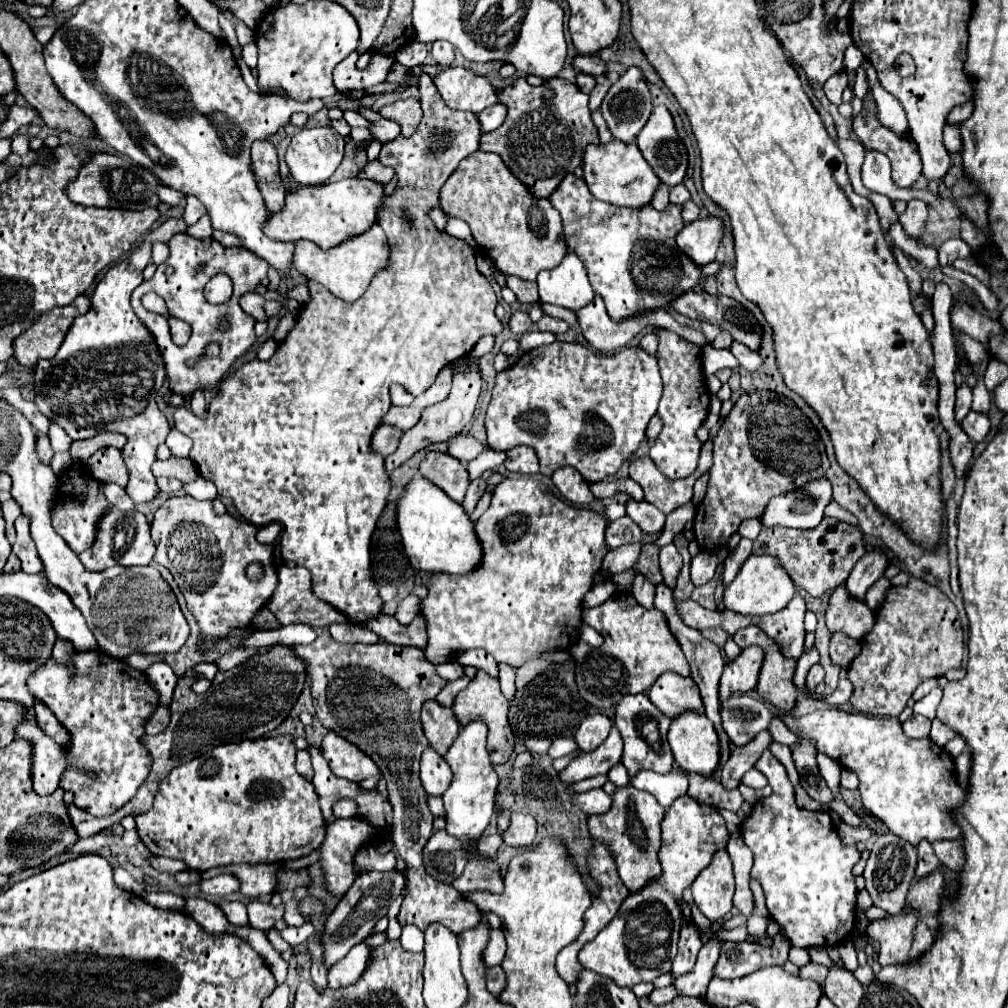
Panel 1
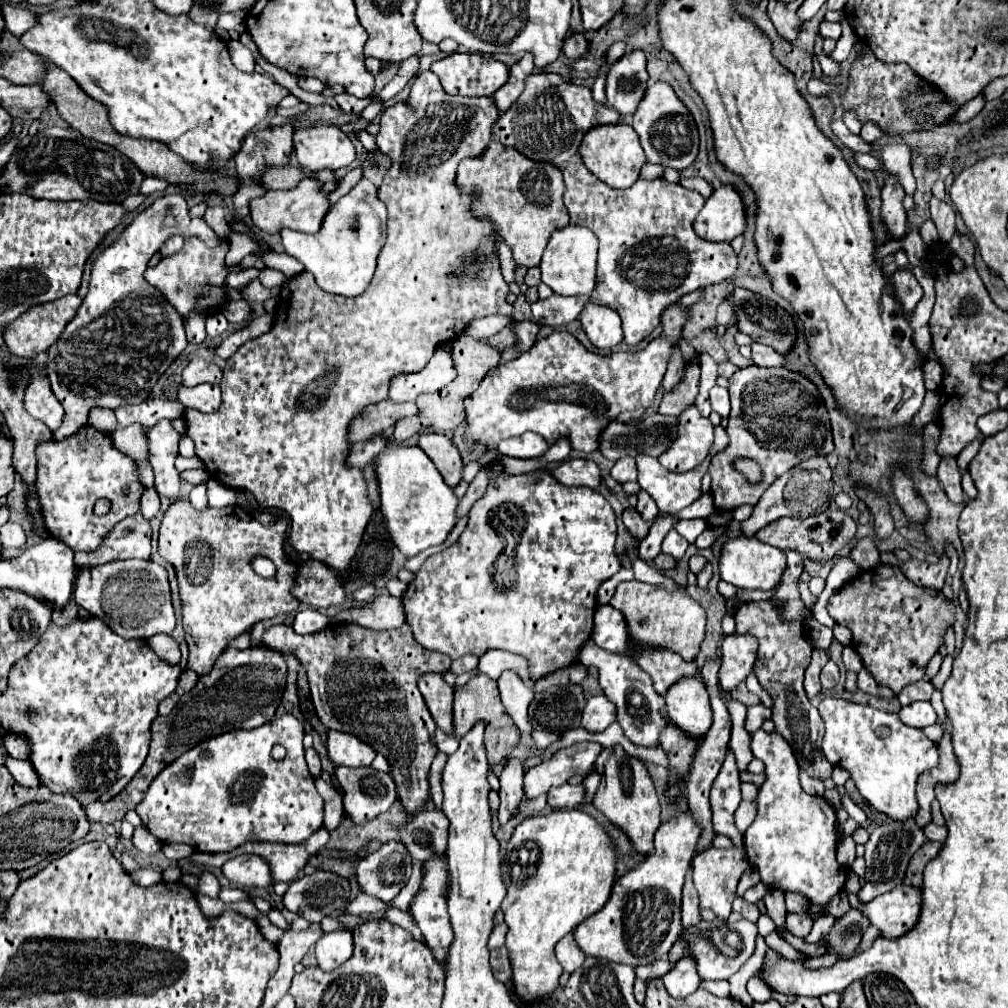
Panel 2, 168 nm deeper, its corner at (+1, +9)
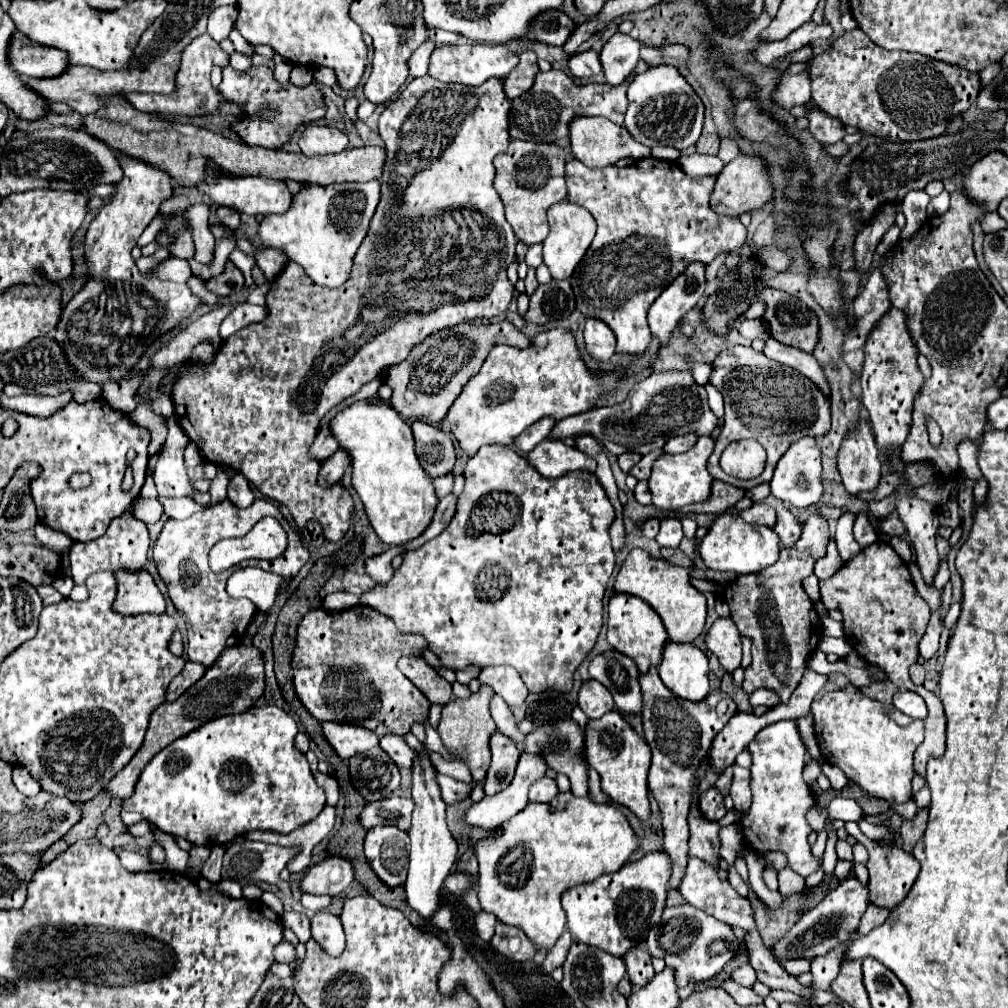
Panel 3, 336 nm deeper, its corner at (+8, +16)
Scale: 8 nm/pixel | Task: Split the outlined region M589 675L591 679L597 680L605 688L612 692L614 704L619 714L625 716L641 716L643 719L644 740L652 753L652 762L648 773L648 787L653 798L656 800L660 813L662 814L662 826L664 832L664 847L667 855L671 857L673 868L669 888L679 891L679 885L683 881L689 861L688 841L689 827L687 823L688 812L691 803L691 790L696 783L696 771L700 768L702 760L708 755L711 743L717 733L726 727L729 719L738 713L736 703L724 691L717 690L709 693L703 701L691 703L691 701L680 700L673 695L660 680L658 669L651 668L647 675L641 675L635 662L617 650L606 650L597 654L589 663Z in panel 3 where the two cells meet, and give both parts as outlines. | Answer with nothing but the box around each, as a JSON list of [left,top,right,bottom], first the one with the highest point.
[[589,650,643,716],[639,668,738,891]]

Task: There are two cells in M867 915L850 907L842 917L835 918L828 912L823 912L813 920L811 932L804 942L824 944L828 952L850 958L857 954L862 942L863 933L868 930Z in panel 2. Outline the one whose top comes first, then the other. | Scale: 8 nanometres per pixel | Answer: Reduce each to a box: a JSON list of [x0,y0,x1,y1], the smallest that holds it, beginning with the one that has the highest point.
[[818,907,868,958],[804,912,837,944]]

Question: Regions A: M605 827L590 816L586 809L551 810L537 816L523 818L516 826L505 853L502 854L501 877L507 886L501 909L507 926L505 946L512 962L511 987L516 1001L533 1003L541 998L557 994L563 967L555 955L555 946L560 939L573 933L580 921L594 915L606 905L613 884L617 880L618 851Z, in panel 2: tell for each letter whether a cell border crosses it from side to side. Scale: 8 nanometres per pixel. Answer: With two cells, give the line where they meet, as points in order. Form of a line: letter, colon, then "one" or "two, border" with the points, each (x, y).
A: one

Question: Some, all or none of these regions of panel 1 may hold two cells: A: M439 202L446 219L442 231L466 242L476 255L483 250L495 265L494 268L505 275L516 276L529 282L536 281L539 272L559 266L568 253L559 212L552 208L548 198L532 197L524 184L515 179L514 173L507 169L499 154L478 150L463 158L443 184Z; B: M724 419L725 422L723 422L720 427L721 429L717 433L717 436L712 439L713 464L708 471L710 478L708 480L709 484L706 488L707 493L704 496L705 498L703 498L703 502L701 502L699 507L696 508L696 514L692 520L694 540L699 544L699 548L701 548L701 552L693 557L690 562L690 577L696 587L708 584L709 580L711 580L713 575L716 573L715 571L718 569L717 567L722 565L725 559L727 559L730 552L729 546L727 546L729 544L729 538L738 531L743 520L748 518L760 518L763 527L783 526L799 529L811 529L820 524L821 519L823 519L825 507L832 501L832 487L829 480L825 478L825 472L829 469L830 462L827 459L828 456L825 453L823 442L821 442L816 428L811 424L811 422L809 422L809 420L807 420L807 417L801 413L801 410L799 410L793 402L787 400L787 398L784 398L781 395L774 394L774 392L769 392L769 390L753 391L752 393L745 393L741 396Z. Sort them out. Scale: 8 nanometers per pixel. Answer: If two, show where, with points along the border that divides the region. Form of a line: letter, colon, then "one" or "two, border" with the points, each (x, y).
A: two, border (444, 213), (462, 219), (469, 226), (476, 244), (481, 249)
B: two, border (824, 477), (809, 480), (795, 491), (775, 496), (760, 518)

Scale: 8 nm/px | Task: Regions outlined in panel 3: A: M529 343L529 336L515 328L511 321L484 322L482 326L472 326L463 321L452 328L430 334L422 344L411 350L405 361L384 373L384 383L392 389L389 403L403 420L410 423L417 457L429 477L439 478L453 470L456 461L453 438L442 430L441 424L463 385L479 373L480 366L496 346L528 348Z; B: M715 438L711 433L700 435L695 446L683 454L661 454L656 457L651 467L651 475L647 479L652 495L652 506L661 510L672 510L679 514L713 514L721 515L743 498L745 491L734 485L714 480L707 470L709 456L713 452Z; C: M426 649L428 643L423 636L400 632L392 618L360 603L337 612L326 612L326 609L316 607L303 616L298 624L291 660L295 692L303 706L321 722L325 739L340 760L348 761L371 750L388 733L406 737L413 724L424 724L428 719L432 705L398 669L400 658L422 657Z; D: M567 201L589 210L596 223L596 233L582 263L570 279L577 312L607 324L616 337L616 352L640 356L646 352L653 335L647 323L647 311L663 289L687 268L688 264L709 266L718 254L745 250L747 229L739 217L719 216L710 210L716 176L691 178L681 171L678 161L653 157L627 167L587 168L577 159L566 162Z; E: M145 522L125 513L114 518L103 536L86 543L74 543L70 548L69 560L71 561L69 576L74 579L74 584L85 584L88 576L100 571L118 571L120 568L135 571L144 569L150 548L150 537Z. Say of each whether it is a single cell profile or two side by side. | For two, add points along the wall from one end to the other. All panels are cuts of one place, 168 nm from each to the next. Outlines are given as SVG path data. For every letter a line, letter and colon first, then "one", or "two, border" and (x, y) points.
A: two, border (410, 423), (418, 419), (440, 426)
B: two, border (714, 480), (711, 483), (709, 494), (703, 500), (690, 502), (675, 509)
C: two, border (321, 723), (330, 720), (367, 727), (378, 739)
D: one
E: one

